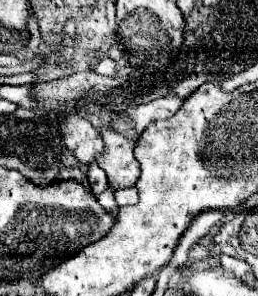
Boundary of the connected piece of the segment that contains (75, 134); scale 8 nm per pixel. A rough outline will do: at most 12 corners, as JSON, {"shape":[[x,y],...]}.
{"shape":[[78,113],[60,121],[62,137],[80,163],[102,153],[100,133]]}

